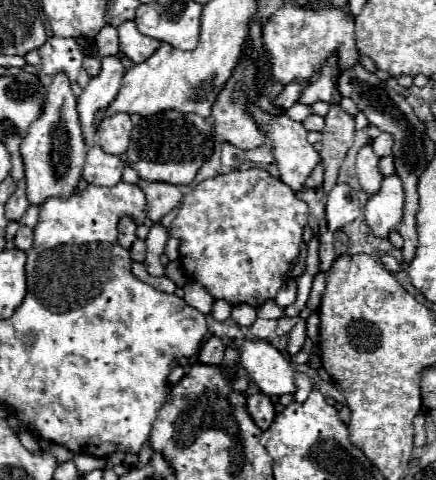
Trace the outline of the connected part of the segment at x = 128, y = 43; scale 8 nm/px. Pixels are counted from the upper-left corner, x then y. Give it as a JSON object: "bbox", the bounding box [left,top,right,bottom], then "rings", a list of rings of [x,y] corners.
{"bbox":[119,22,159,64],"rings":[[[123,22],[119,28],[119,44],[121,44],[121,54],[125,54],[127,58],[131,58],[135,64],[145,62],[157,48],[159,48],[159,40],[145,36],[137,30],[135,22]]]}

